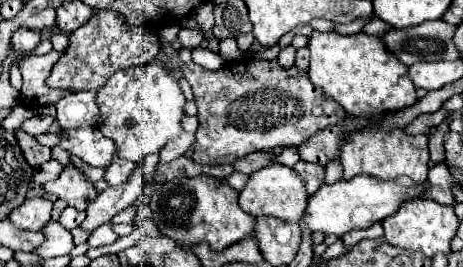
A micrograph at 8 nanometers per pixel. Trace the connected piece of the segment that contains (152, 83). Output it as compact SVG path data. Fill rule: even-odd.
M153 60L143 66L131 66L117 70L109 82L97 92L99 122L103 136L111 138L117 146L117 156L141 162L147 154L159 152L167 140L181 134L185 96L179 90L177 80L171 76L169 64L163 60Z

